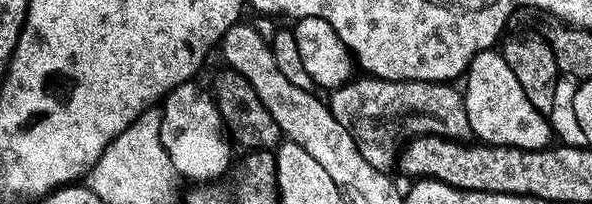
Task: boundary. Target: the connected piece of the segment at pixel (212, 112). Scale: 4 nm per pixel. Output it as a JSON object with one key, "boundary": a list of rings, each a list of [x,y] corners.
{"boundary":[[[192,81],[176,84],[164,95],[161,120],[157,122],[159,138],[175,172],[189,182],[214,181],[223,170],[229,148],[223,140],[225,126],[216,103],[207,100]]]}

